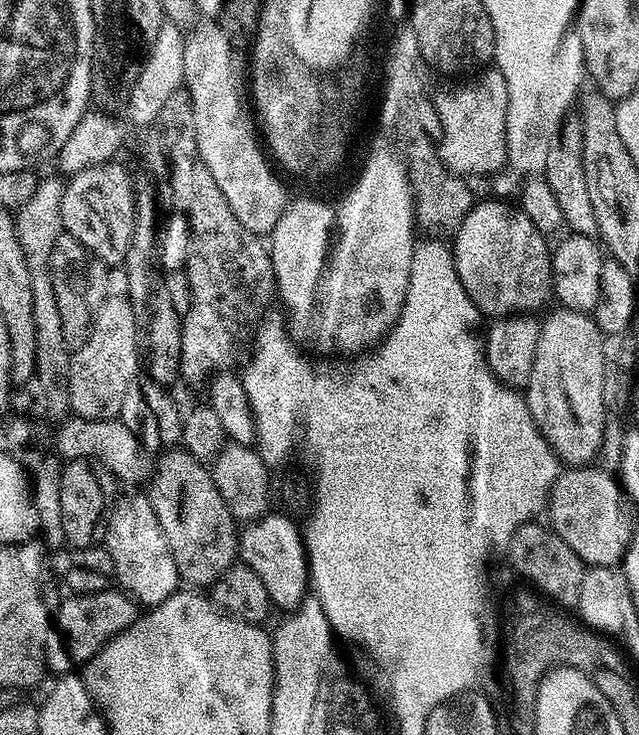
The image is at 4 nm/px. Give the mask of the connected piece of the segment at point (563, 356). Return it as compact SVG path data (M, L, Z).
M563 306L557 307L557 309L557 312L550 313L546 318L543 317L540 326L540 337L538 338L538 350L534 354L534 370L530 370L530 378L523 389L522 395L528 404L528 409L538 426L538 430L542 434L542 438L546 438L546 442L554 449L560 461L568 466L588 466L595 461L592 460L595 456L599 457L601 455L604 446L604 423L608 421L610 411L609 405L606 403L606 396L604 400L604 387L608 384L607 378L604 377L604 343L606 343L606 337L589 313L575 312Z

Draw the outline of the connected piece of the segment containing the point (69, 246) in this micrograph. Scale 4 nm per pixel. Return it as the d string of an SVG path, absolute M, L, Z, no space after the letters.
M67 234L58 238L54 254L50 254L50 266L54 298L58 298L58 311L62 313L62 330L69 348L75 350L82 346L82 342L86 342L86 338L90 338L98 306L102 306L104 297L109 295L109 269L90 250L86 250L78 238Z

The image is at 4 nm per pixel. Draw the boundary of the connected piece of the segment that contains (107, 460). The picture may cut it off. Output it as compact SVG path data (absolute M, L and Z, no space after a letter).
M70 416L56 429L55 451L66 460L96 459L121 483L145 485L155 471L155 461L147 445L118 418L90 420Z

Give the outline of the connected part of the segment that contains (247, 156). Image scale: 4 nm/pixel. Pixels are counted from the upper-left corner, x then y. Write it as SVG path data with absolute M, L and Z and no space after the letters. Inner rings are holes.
M208 20L205 24L197 23L185 35L184 48L183 87L187 88L190 94L190 102L194 110L194 130L198 134L198 154L202 158L202 162L206 162L218 190L222 190L222 194L226 194L226 202L230 202L230 210L234 210L238 222L242 222L242 226L249 228L255 236L263 237L265 234L271 233L274 226L278 226L278 218L282 218L284 209L288 207L290 195L288 196L287 190L284 189L283 182L276 177L277 169L270 163L269 157L262 147L262 140L258 135L258 124L249 105L247 103L244 105L246 88L245 85L244 88L240 85L241 69L236 68L232 61L233 41L225 29L223 32L214 21Z

